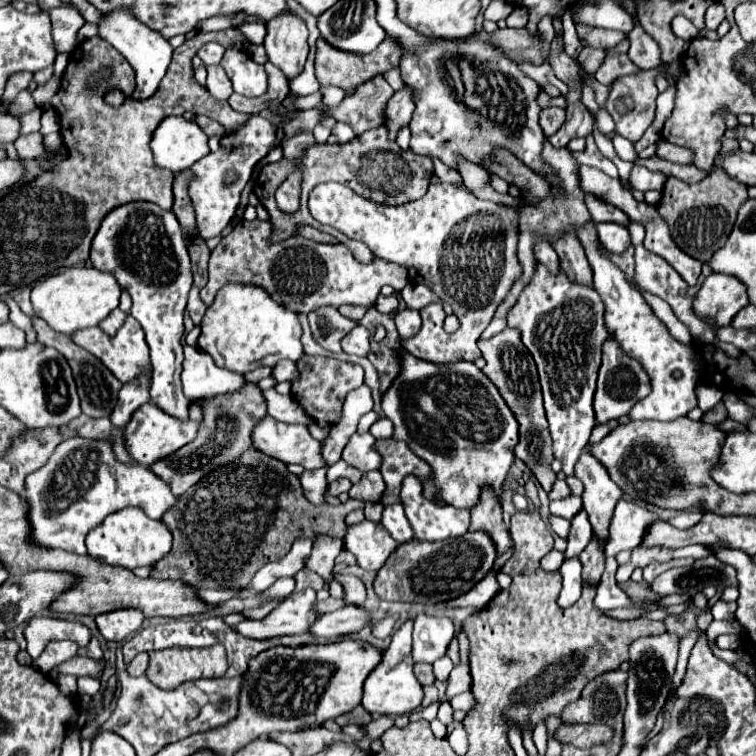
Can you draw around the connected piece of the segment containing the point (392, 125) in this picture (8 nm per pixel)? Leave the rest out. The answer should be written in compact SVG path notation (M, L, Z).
M407 87L397 91L389 99L387 111L385 111L385 127L389 131L389 139L391 141L397 139L399 129L409 125L413 111L415 111L415 103L411 103L411 91L407 91Z

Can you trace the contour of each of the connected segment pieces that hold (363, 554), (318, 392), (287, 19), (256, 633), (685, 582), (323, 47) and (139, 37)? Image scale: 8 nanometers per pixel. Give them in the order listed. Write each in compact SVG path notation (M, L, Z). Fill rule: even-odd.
M365 519L347 529L345 547L355 555L359 567L365 571L379 571L399 543L387 533L387 529Z
M303 355L295 365L297 365L297 379L291 381L291 397L305 409L305 413L313 421L325 421L329 425L339 423L345 395L351 389L363 385L363 369L355 363L343 363L337 359L309 357L309 355Z
M289 9L267 21L267 37L263 43L267 57L287 75L287 79L293 79L303 71L309 55L307 37L309 31L305 21Z
M311 587L293 593L285 599L273 613L269 613L261 621L241 621L233 629L249 639L271 639L279 635L295 635L307 633L307 623L315 619L313 611L315 591Z
M705 557L695 561L691 567L675 567L661 573L653 583L651 591L659 597L667 595L689 595L701 593L707 585L723 585L731 587L737 585L735 569L727 567L725 563L717 563L715 557Z
M323 39L317 41L317 53L315 53L315 77L321 83L321 87L341 87L345 95L355 93L355 89L375 75L383 75L385 71L399 65L399 51L395 51L395 43L391 39L385 39L371 55L343 55L343 51L333 51L329 43L323 43Z
M115 11L115 15L105 15L103 21L99 23L99 33L105 41L109 41L133 67L135 71L135 91L133 91L133 99L147 99L151 97L157 87L159 81L163 79L163 75L167 73L167 67L171 63L171 55L173 55L173 47L169 45L169 41L165 41L159 33L147 29L143 23L139 23L137 19L131 19L129 11Z

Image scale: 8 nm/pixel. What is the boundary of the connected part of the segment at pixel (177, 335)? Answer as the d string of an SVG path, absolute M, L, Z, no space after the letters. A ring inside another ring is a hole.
M129 203L123 207L117 207L117 211L111 211L91 245L91 265L99 271L111 273L123 291L127 291L133 299L131 315L139 321L139 325L145 331L145 341L151 349L151 363L153 363L153 377L151 377L151 401L167 411L169 415L175 415L179 419L187 417L189 401L183 395L181 389L181 363L183 363L183 313L187 305L187 295L193 285L191 279L191 261L187 253L187 241L183 239L183 231L179 231L179 223L175 223L175 215L171 211L163 211L161 207L155 207L153 203Z

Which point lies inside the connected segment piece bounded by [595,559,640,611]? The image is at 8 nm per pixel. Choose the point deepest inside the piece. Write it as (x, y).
(609, 595)

